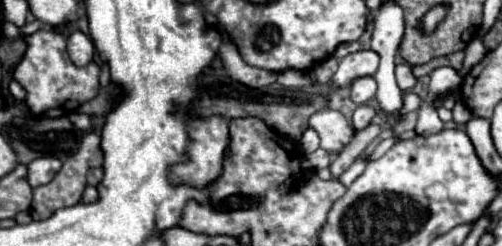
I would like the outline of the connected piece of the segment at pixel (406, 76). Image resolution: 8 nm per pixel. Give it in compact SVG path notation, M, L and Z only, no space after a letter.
M396 64L396 82L402 90L412 90L416 84L416 78L412 76L412 70L408 64Z

